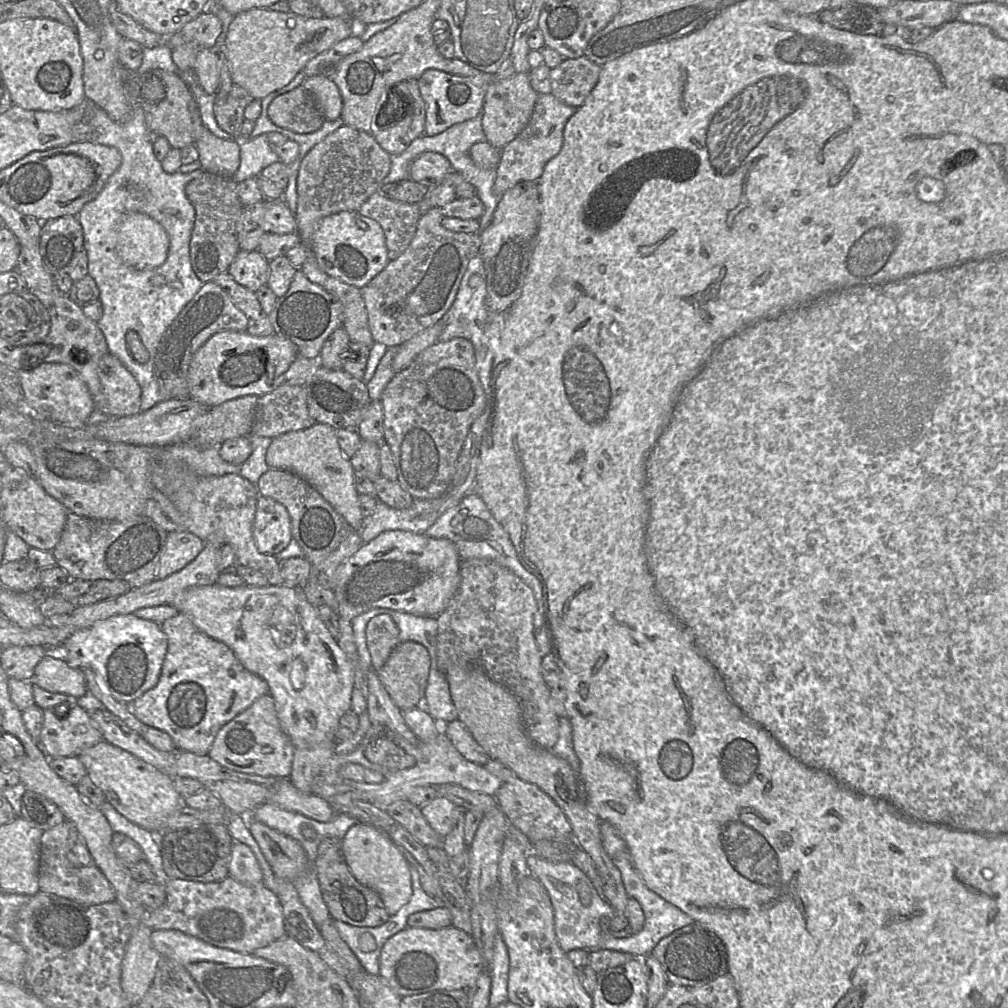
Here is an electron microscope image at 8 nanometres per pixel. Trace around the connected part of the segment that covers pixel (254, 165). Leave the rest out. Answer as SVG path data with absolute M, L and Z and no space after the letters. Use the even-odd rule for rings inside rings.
M267 133L255 138L246 138L245 142L239 144L239 147L240 164L233 175L237 183L260 175L265 167L280 161L268 141Z

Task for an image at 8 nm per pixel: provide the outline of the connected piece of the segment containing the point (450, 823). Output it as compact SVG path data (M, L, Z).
M438 796L421 808L429 825L443 838L454 828L463 817L463 811L446 797Z

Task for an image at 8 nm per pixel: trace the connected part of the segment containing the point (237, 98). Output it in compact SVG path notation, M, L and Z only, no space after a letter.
M232 85L226 97L215 97L214 115L218 126L233 136L239 136L244 111L254 98L241 86Z

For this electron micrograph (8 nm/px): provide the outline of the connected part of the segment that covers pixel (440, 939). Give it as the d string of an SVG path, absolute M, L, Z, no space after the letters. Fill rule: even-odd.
M449 926L442 929L406 927L389 938L379 957L380 977L400 997L439 990L466 990L485 971L485 961L474 939Z

